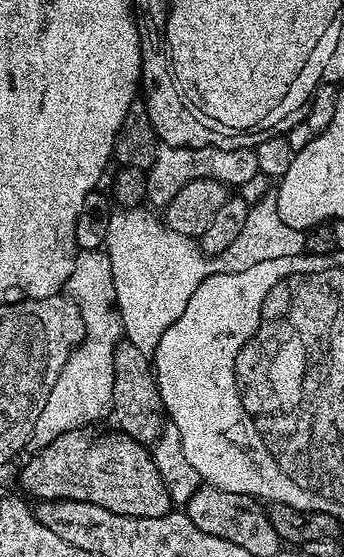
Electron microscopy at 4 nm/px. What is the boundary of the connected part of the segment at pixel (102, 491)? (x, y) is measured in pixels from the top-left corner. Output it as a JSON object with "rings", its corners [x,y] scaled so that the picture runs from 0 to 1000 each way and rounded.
{"rings":[[[262,763],[256,767],[233,767],[230,770],[206,770],[195,777],[183,777],[172,785],[160,785],[160,792],[148,792],[148,799],[137,799],[125,806],[93,811],[73,831],[73,840],[61,846],[61,874],[84,889],[99,889],[99,898],[140,899],[148,896],[203,896],[206,899],[241,899],[265,907],[288,907],[299,914],[311,914],[337,925],[366,925],[369,928],[474,928],[488,925],[497,916],[491,901],[491,887],[474,871],[474,856],[462,856],[462,842],[451,842],[451,828],[445,826],[442,808],[424,797],[387,790],[343,770],[320,770],[302,774],[294,763]]]}

